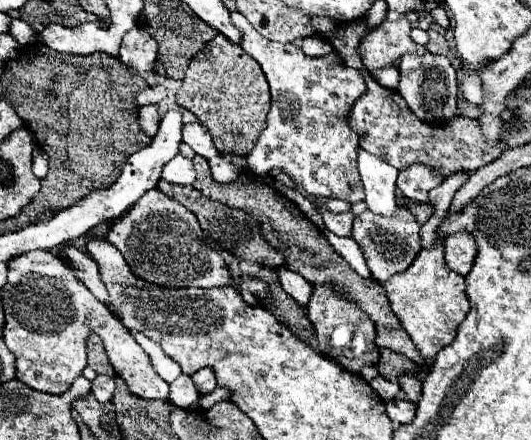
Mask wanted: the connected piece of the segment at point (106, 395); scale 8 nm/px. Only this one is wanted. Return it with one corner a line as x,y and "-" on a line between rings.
99,374
95,380
93,380
93,396
99,400
99,402
109,402
113,398
113,390
115,390
115,382
111,376
105,376
105,374

